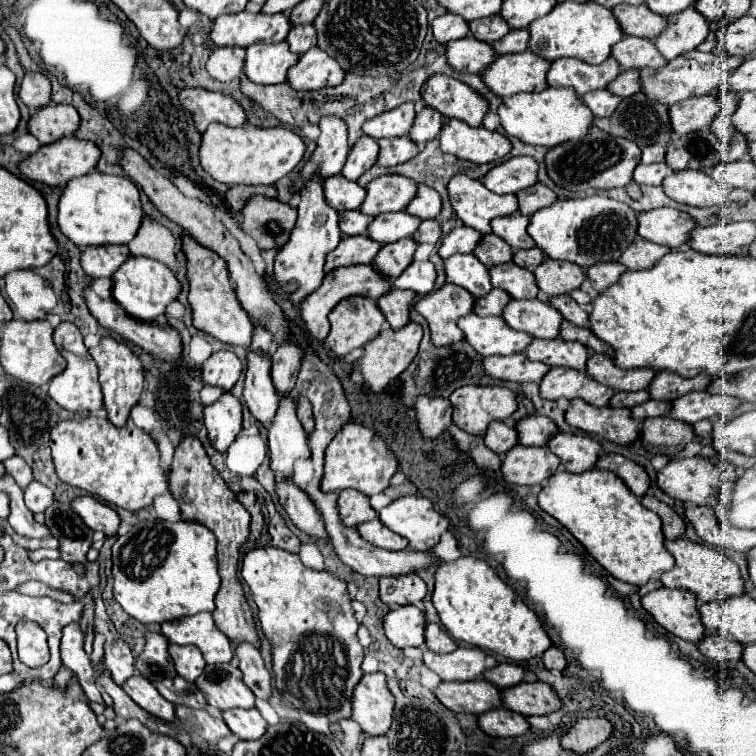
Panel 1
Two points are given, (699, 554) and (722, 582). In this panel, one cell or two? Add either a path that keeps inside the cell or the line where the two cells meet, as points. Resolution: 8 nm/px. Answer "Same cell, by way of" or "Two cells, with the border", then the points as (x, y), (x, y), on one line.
Same cell, by way of (709, 561), (721, 583)

